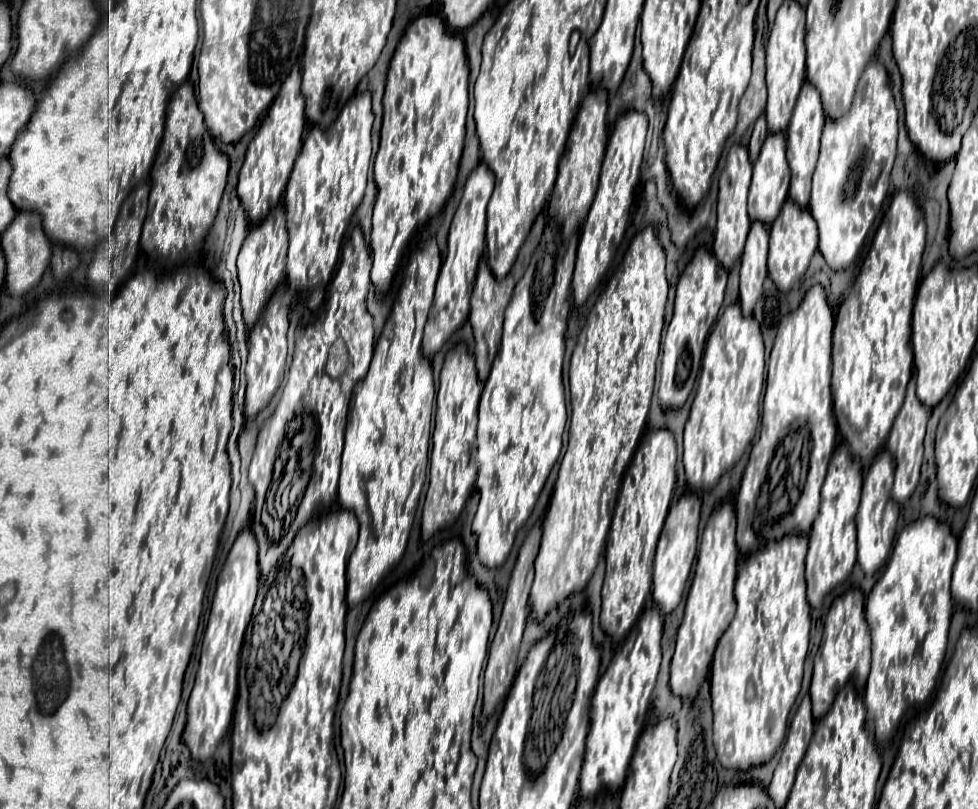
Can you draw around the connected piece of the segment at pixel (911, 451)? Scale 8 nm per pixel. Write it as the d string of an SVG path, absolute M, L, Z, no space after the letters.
M913 377L909 381L909 387L907 387L905 403L903 403L903 407L901 407L897 419L895 419L895 425L891 429L889 439L887 439L887 449L895 459L895 485L893 485L893 491L891 491L891 499L897 501L897 503L905 503L917 487L919 469L921 469L921 463L923 463L923 437L925 437L925 427L927 427L929 417L931 417L931 409L925 407L917 399L917 395L915 395L915 377Z

